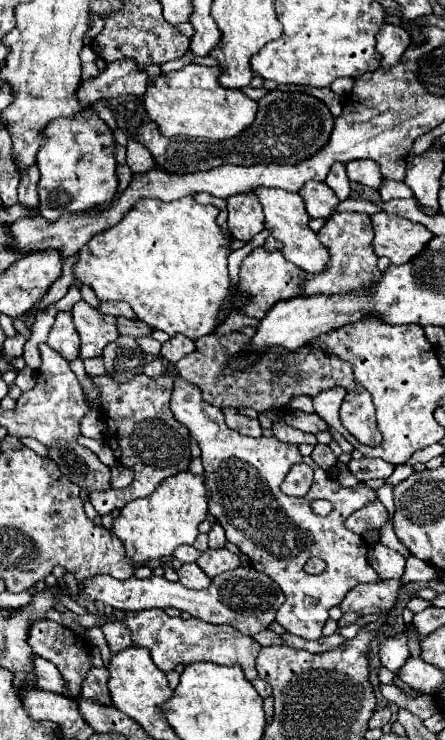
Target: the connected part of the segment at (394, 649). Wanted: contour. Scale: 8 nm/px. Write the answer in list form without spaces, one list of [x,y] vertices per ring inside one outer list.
[[[406,631],[398,633],[394,637],[386,637],[382,641],[380,661],[394,675],[398,675],[398,669],[406,663],[408,657],[410,657],[410,649],[408,649],[408,635],[406,635]]]

